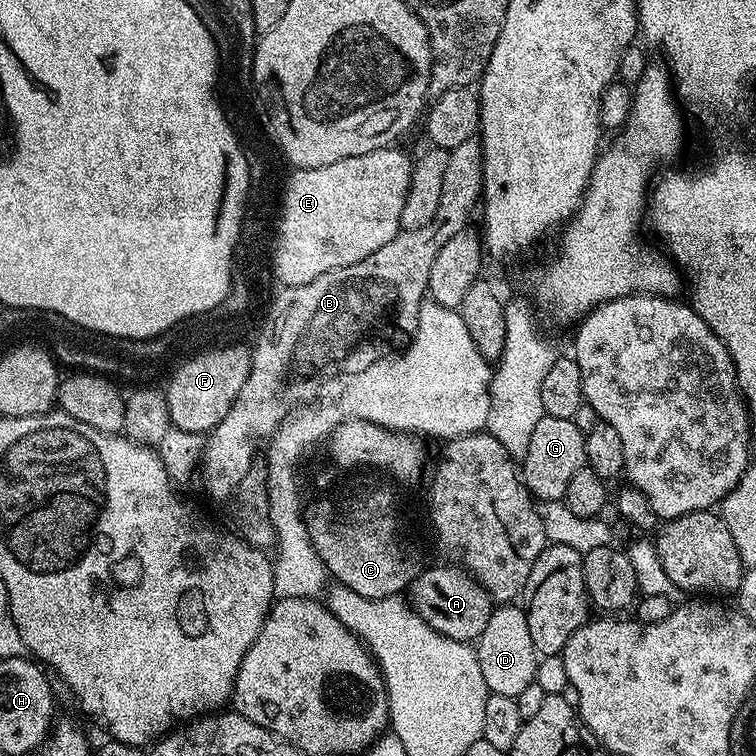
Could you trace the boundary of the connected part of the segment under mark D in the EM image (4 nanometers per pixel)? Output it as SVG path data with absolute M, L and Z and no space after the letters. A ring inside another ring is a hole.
M512 602L493 607L490 622L486 622L486 630L482 630L482 634L474 642L474 647L489 693L516 697L522 694L522 690L526 690L526 686L536 683L538 653L534 638L530 638L530 626L526 626L523 607Z

